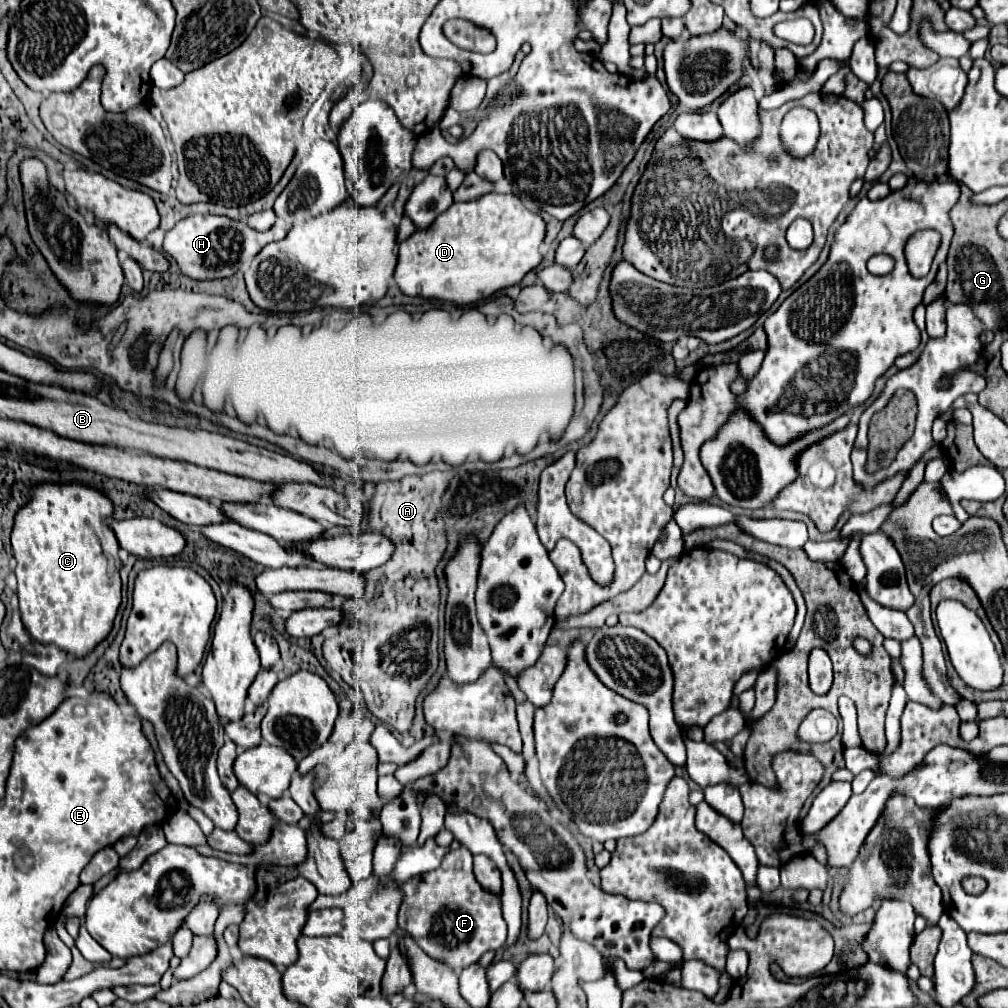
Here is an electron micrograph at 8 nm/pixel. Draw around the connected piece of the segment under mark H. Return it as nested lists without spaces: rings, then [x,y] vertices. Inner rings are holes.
[[[195,214],[179,220],[163,240],[163,252],[179,266],[179,272],[193,280],[221,280],[229,278],[239,270],[239,260],[243,248],[257,246],[257,254],[267,246],[267,242],[283,240],[289,228],[283,222],[277,222],[267,232],[257,232],[243,222],[235,222],[225,216]]]

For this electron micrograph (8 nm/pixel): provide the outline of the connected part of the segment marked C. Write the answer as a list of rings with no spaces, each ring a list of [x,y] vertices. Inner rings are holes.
[[[79,482],[37,484],[29,504],[17,512],[11,532],[11,546],[17,560],[15,574],[19,580],[17,594],[21,620],[33,640],[41,644],[55,644],[63,652],[83,658],[111,632],[121,604],[119,544],[109,524],[105,524],[111,516],[113,502],[97,488]]]

